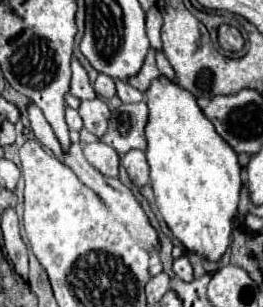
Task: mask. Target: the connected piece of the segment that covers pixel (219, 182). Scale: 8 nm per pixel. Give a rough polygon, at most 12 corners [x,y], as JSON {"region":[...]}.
{"region":[[146,92],[156,206],[190,254],[220,262],[238,156],[196,98]]}

